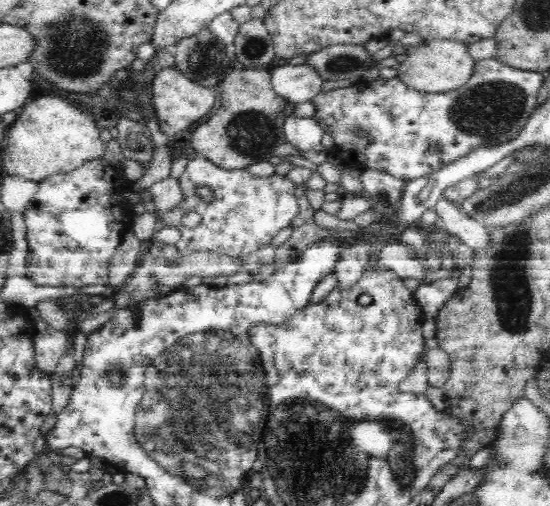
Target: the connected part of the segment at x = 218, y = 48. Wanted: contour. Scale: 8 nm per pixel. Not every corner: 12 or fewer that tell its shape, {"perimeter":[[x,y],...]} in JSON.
{"perimeter":[[208,27],[176,46],[174,67],[217,87],[232,69]]}

